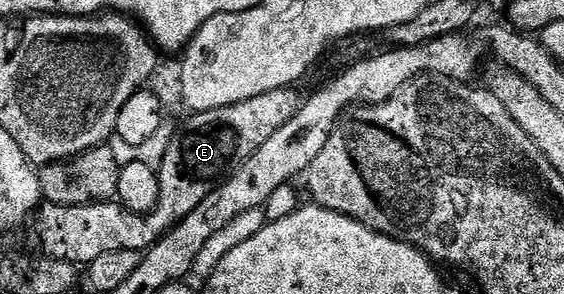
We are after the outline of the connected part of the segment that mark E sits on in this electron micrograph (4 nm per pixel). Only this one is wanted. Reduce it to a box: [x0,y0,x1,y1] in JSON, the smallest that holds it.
[34,88,301,266]

